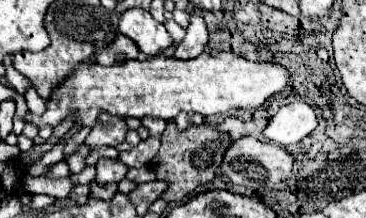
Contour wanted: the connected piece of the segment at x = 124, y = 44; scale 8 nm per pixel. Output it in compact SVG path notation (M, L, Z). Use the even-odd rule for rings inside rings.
M119 35L109 47L105 47L99 55L97 55L97 63L101 65L119 65L121 61L129 61L129 59L139 59L141 51L135 45L135 41L131 41L125 35Z

